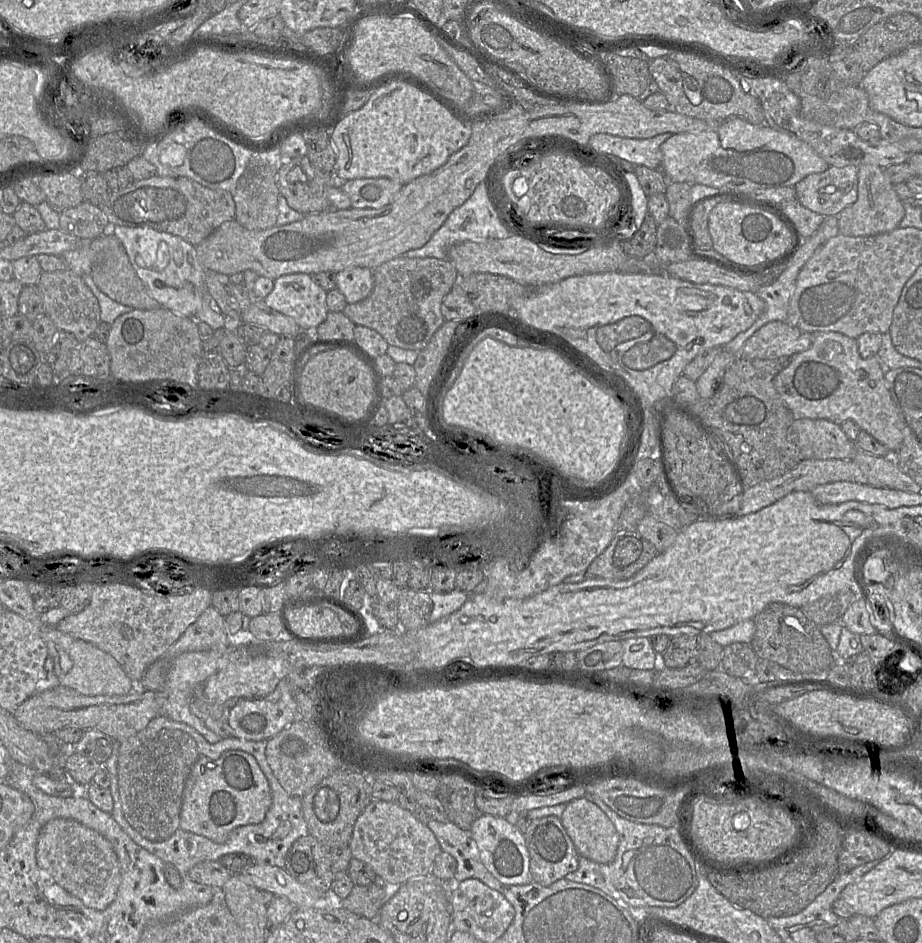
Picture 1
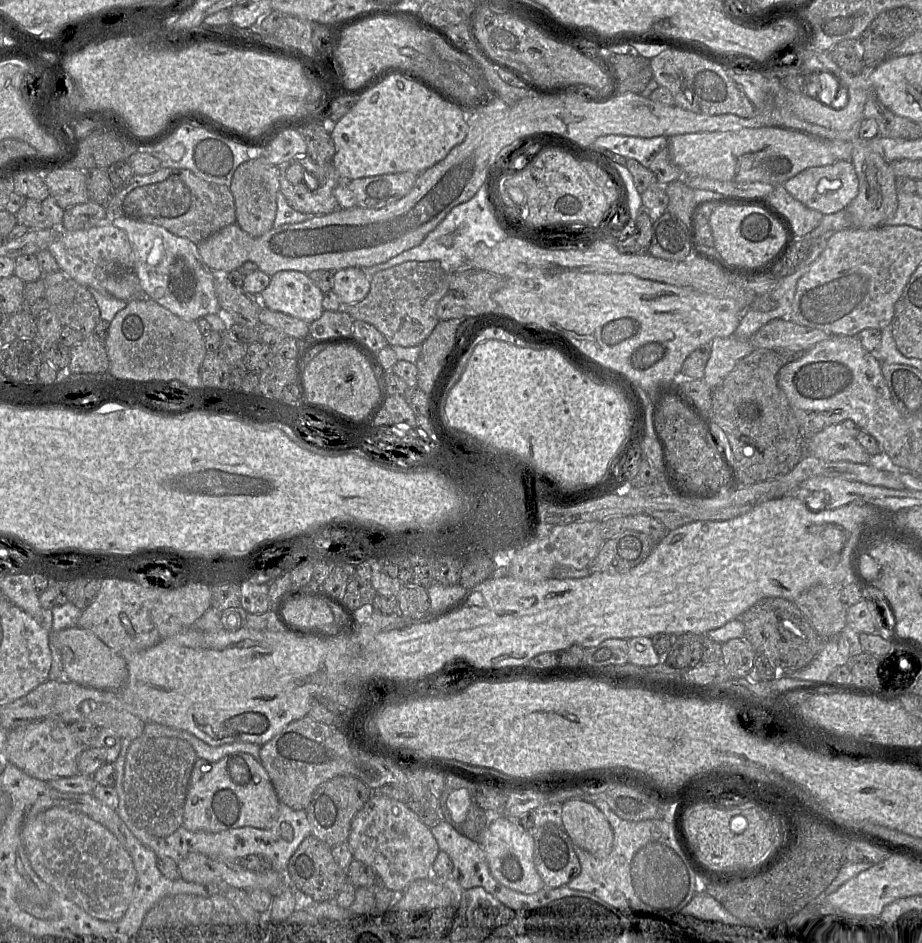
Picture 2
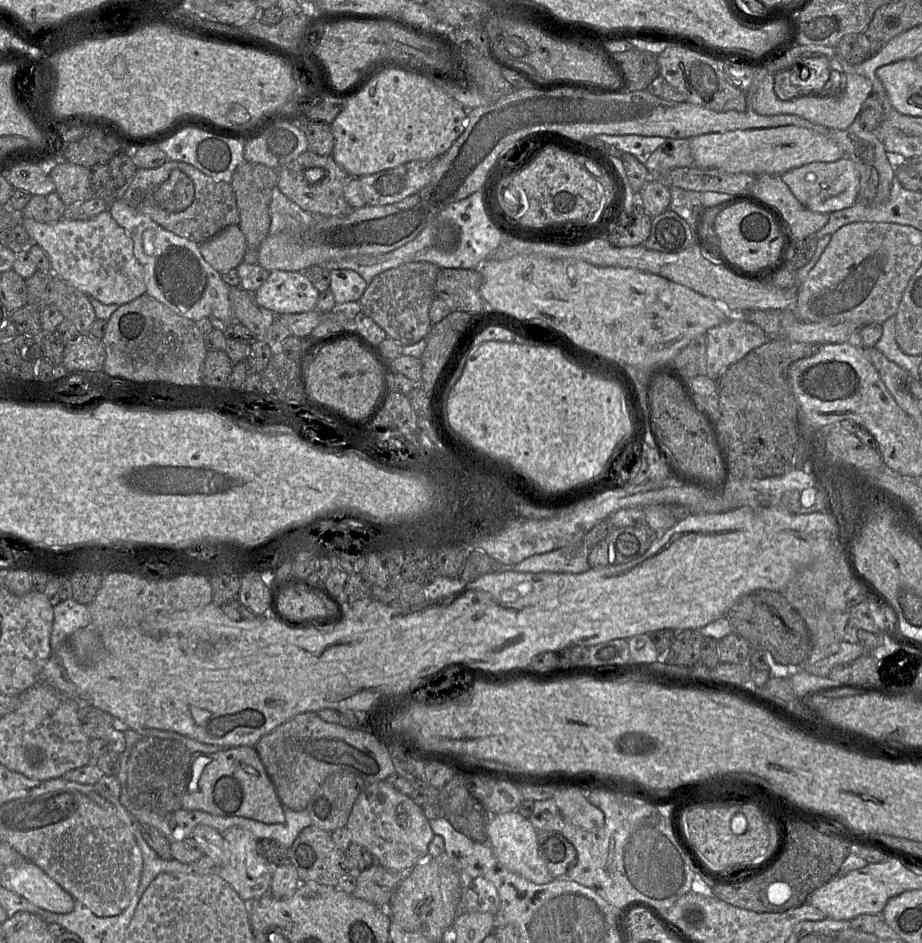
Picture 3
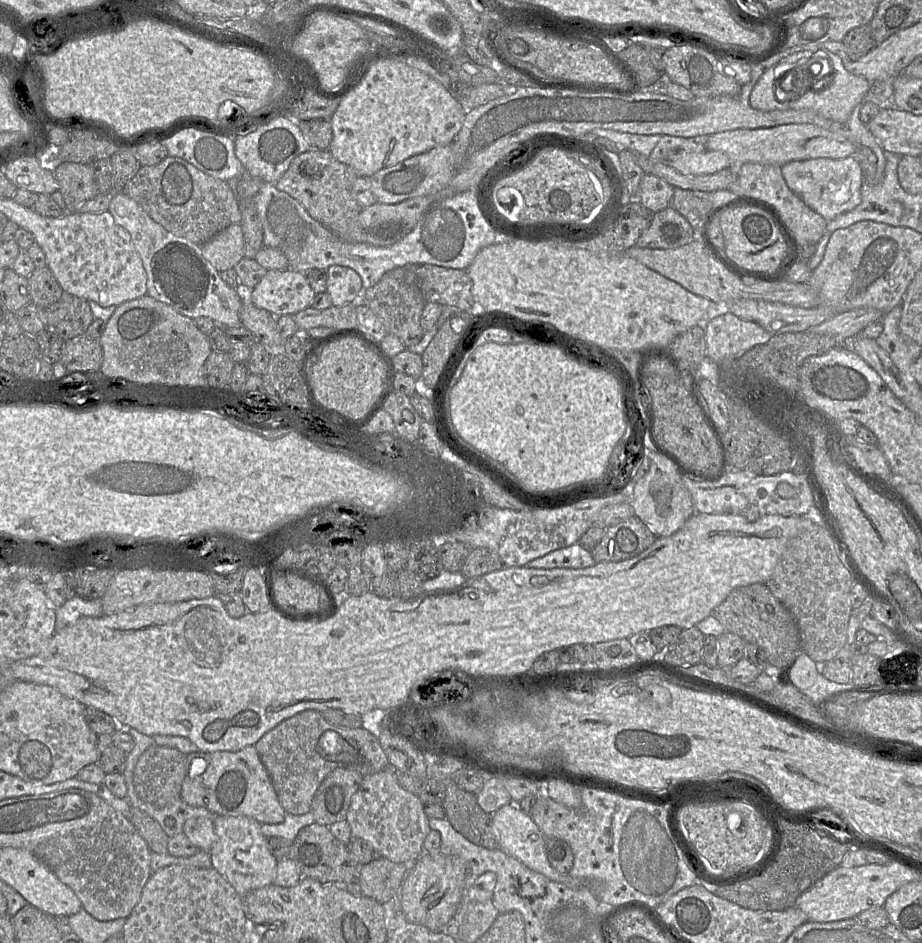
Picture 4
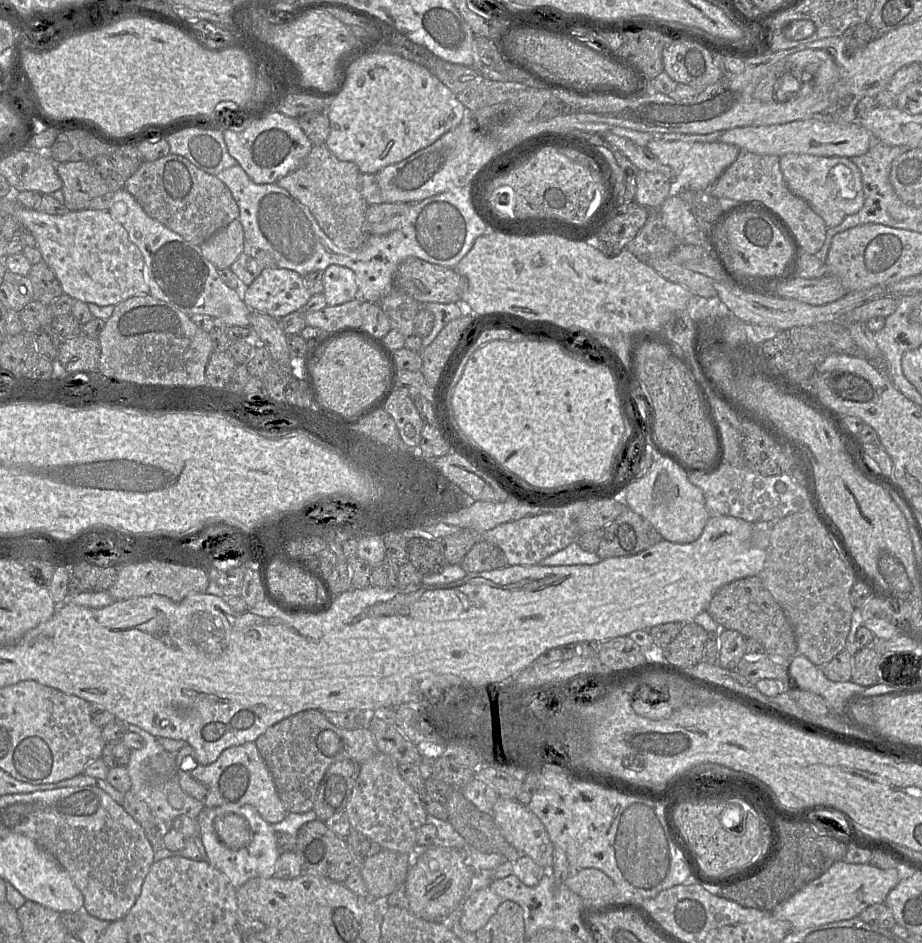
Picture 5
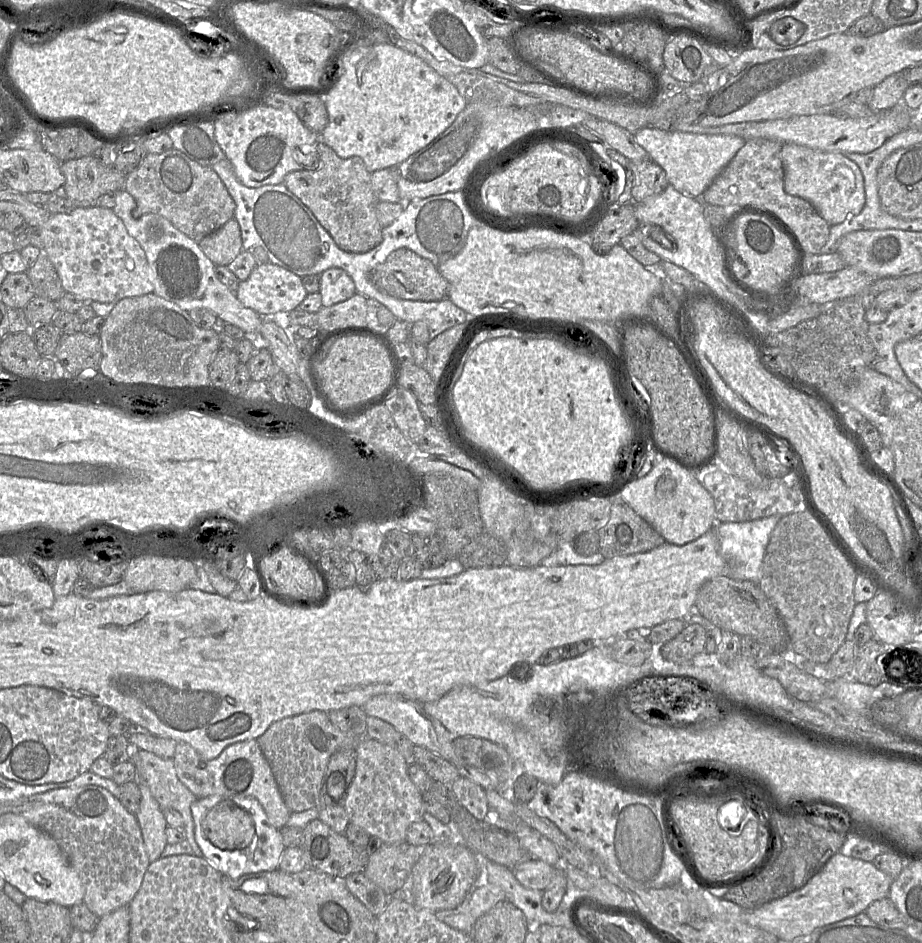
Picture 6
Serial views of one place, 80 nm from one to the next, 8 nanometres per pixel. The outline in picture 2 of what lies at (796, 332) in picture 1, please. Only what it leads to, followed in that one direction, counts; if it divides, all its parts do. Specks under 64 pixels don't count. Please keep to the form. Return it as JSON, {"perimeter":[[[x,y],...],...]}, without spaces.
{"perimeter":[[[783,318],[774,319],[761,327],[749,341],[753,349],[808,351],[830,336],[837,335]]]}

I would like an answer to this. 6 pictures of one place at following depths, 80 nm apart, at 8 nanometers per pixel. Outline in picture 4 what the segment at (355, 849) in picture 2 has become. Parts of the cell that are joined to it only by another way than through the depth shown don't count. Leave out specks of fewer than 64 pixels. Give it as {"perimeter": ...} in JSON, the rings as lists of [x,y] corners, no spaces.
{"perimeter":[[[386,768],[364,776],[353,795],[346,820],[352,837],[359,837],[371,844],[378,855],[395,863],[411,864],[423,853],[423,842],[431,831],[425,805],[417,795],[402,788],[396,777],[396,769]]]}

